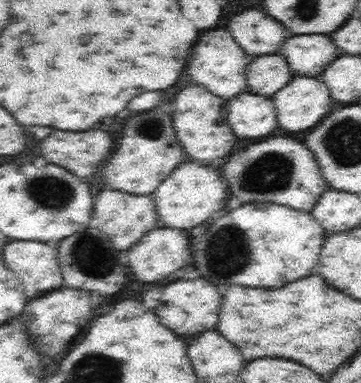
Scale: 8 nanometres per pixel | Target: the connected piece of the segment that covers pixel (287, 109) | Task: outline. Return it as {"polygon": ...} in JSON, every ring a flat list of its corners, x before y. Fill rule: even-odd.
{"polygon":[[295,74,273,95,279,129,299,131,313,127,333,109,336,99,316,76]]}

